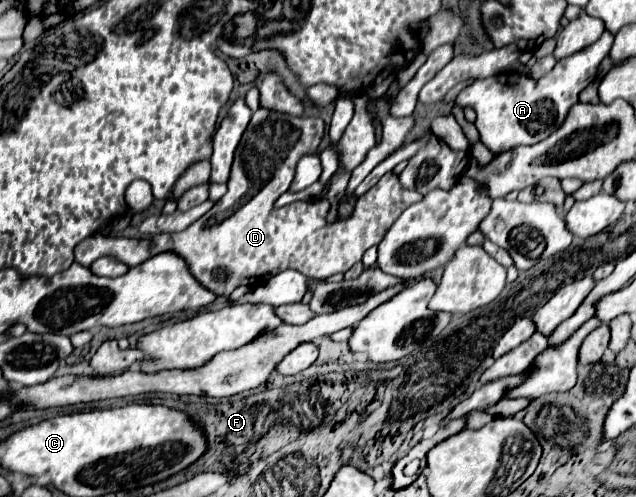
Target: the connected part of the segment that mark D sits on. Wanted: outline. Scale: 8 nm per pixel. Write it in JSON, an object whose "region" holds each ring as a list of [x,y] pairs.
{"region":[[[259,108],[235,150],[227,194],[215,202],[205,216],[177,234],[157,234],[147,238],[93,234],[75,247],[74,261],[89,267],[100,257],[100,251],[105,251],[107,256],[117,258],[133,268],[159,252],[171,250],[183,256],[191,266],[191,274],[217,296],[229,296],[241,284],[257,286],[263,278],[267,280],[283,270],[297,270],[315,280],[325,280],[337,272],[347,272],[363,258],[367,248],[383,240],[385,232],[399,218],[399,214],[423,196],[403,188],[397,174],[389,172],[383,176],[383,184],[375,184],[363,196],[341,200],[335,222],[326,220],[331,209],[331,202],[327,198],[293,202],[273,210],[273,202],[281,196],[281,192],[287,192],[299,158],[317,152],[323,126],[325,124],[319,117],[289,116]]]}

